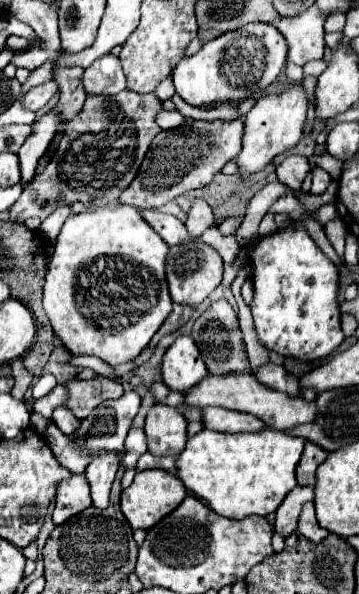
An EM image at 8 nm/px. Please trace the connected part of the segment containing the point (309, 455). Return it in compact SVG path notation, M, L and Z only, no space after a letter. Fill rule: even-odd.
M305 442L303 456L297 464L297 484L299 486L313 486L315 484L315 470L319 464L323 464L327 458L327 452L319 448L313 442Z

